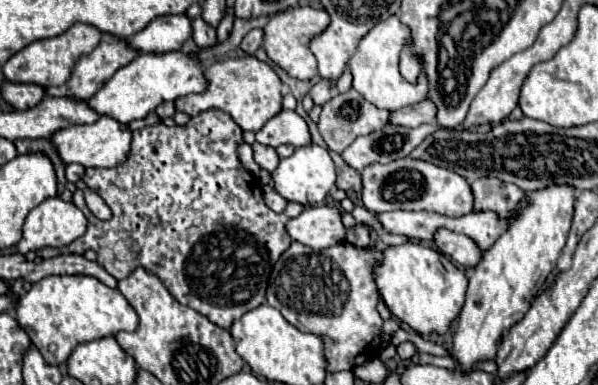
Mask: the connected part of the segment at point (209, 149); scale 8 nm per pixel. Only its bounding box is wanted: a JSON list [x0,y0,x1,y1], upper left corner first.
[37,110,305,328]

